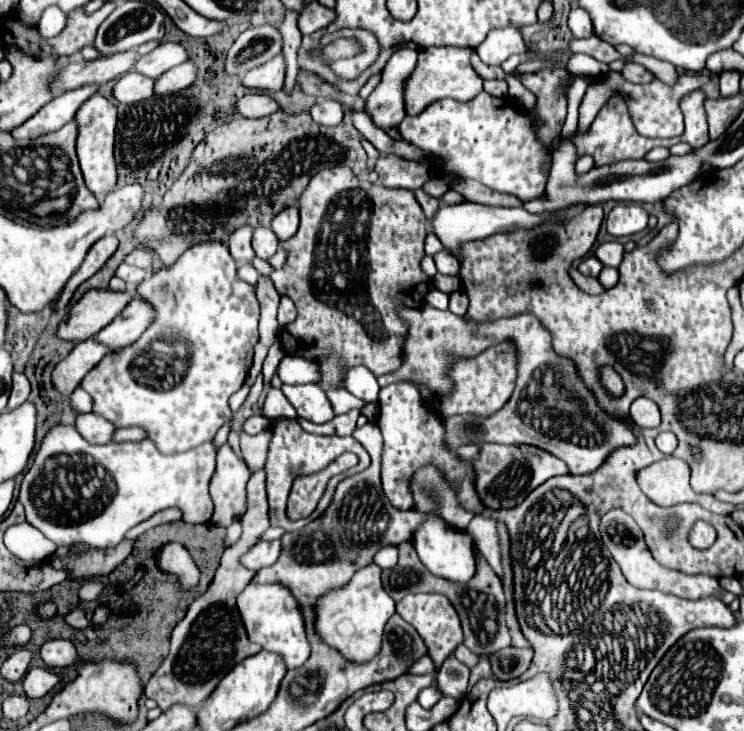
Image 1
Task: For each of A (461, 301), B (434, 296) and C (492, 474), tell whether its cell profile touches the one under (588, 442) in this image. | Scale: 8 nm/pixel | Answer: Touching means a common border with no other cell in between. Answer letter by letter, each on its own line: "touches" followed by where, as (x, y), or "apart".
A: touches (455, 313)
B: touches (435, 307)
C: touches (541, 448)

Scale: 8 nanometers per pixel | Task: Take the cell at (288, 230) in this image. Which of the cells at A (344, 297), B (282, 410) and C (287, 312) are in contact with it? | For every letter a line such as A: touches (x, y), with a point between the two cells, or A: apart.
A: touches (298, 226)
B: apart
C: apart

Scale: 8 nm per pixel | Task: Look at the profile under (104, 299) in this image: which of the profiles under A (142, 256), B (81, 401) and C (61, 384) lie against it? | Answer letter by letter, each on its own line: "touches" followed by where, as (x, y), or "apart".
A: apart
B: apart
C: touches (85, 341)

